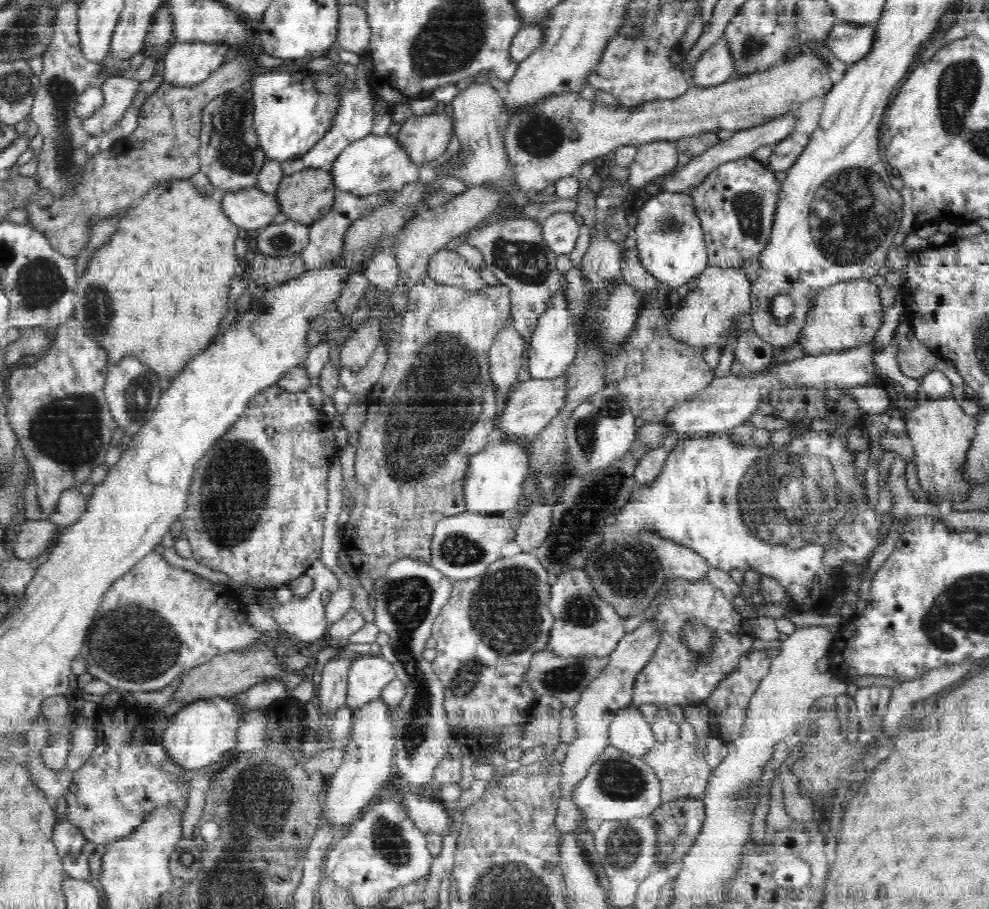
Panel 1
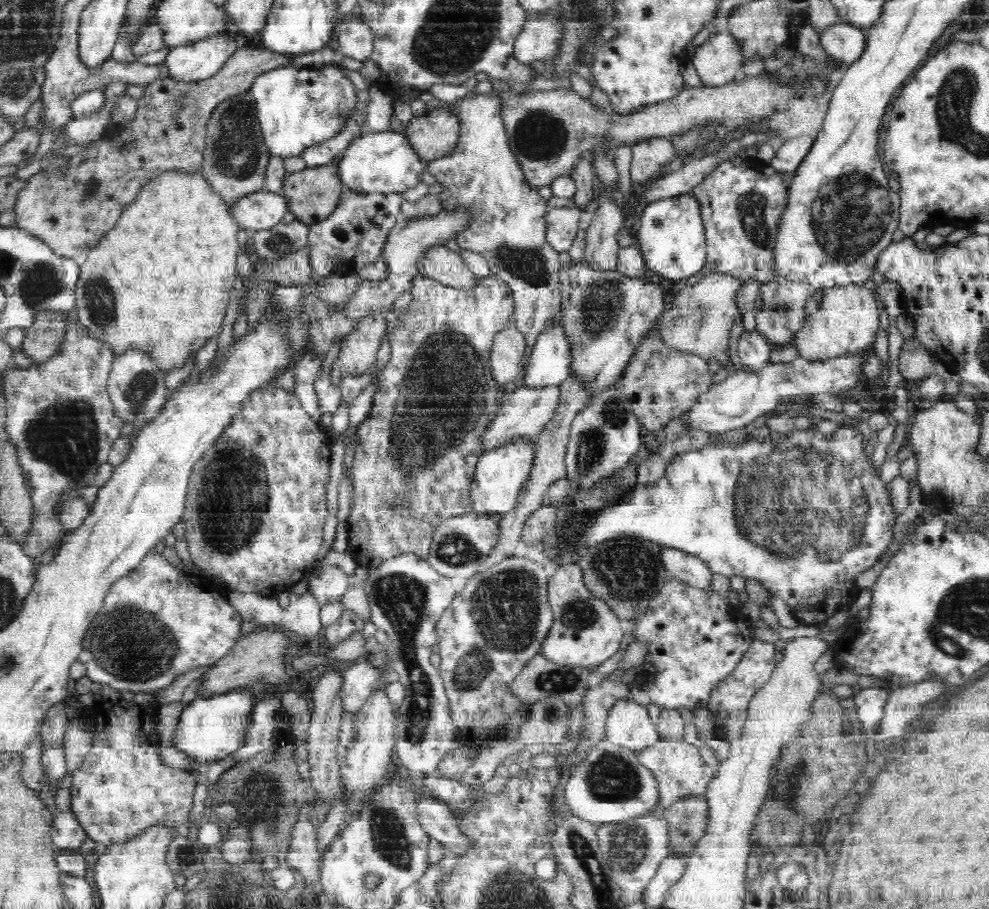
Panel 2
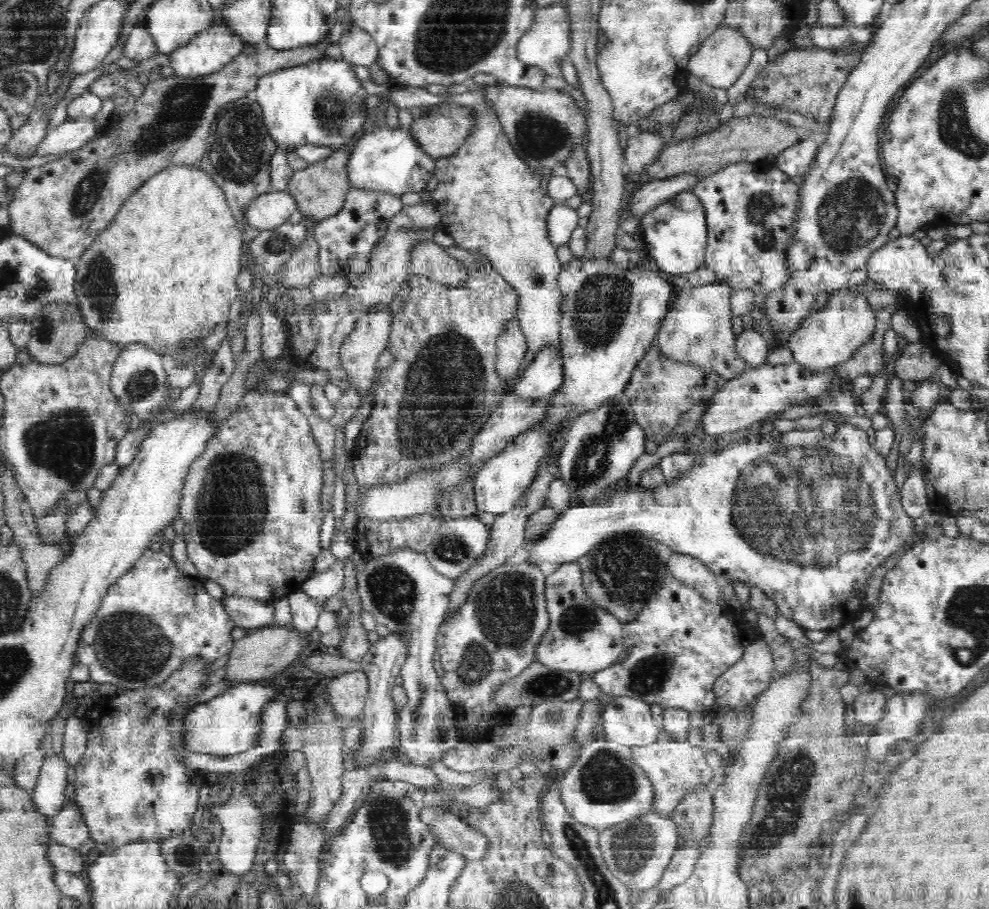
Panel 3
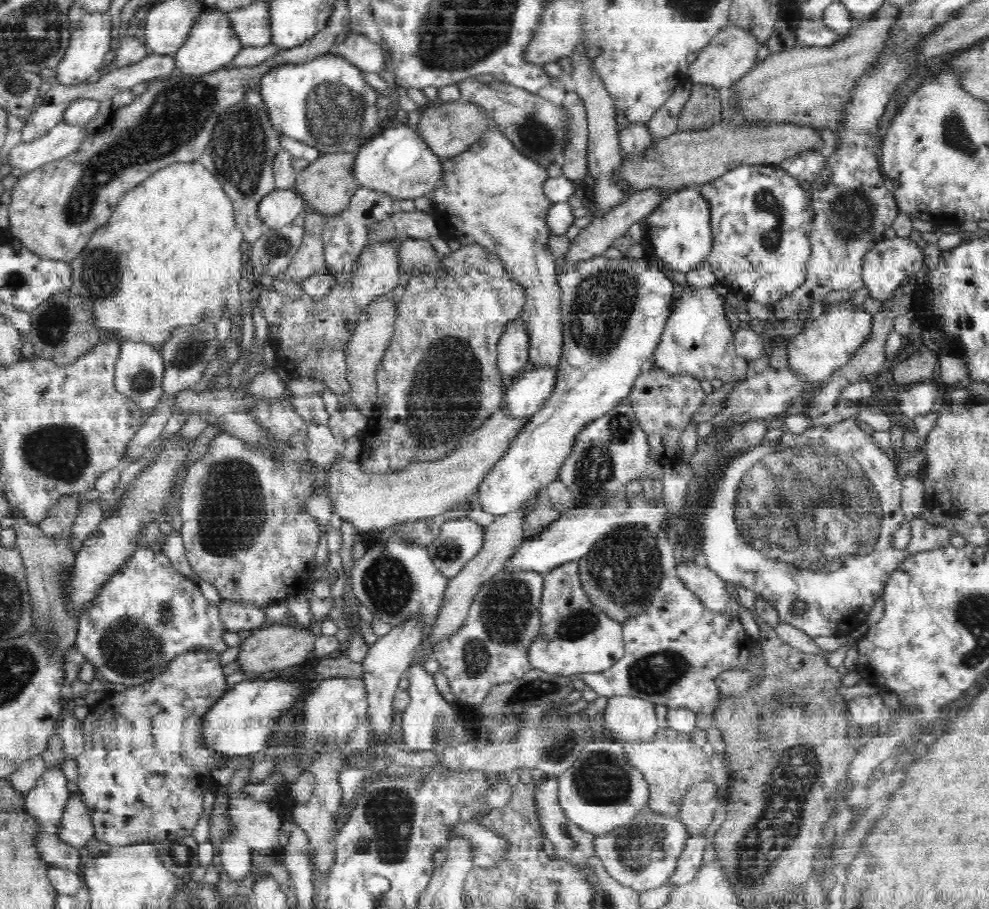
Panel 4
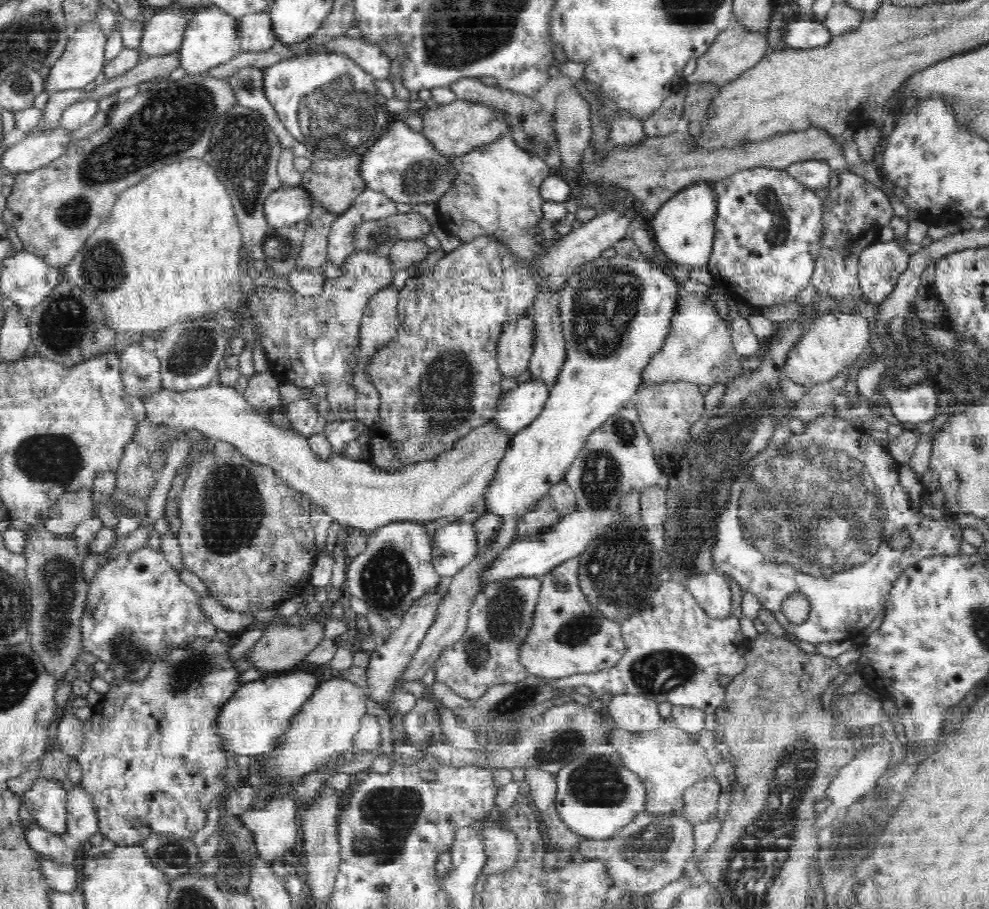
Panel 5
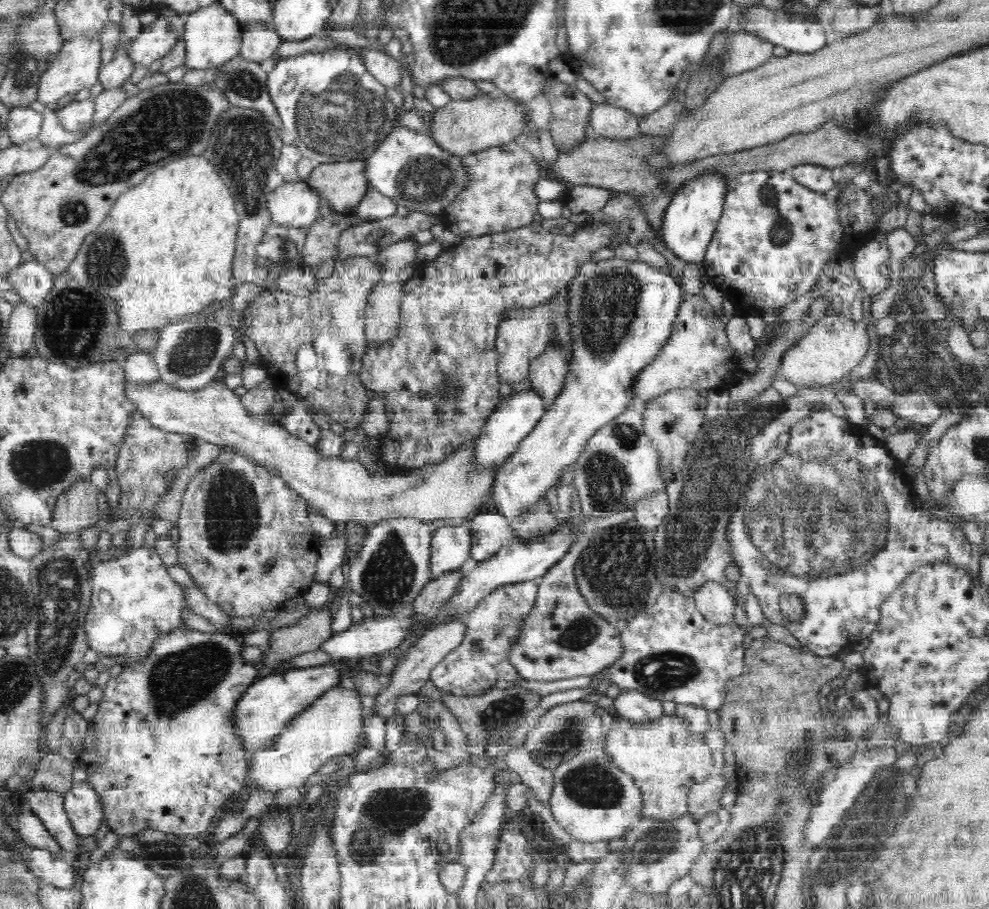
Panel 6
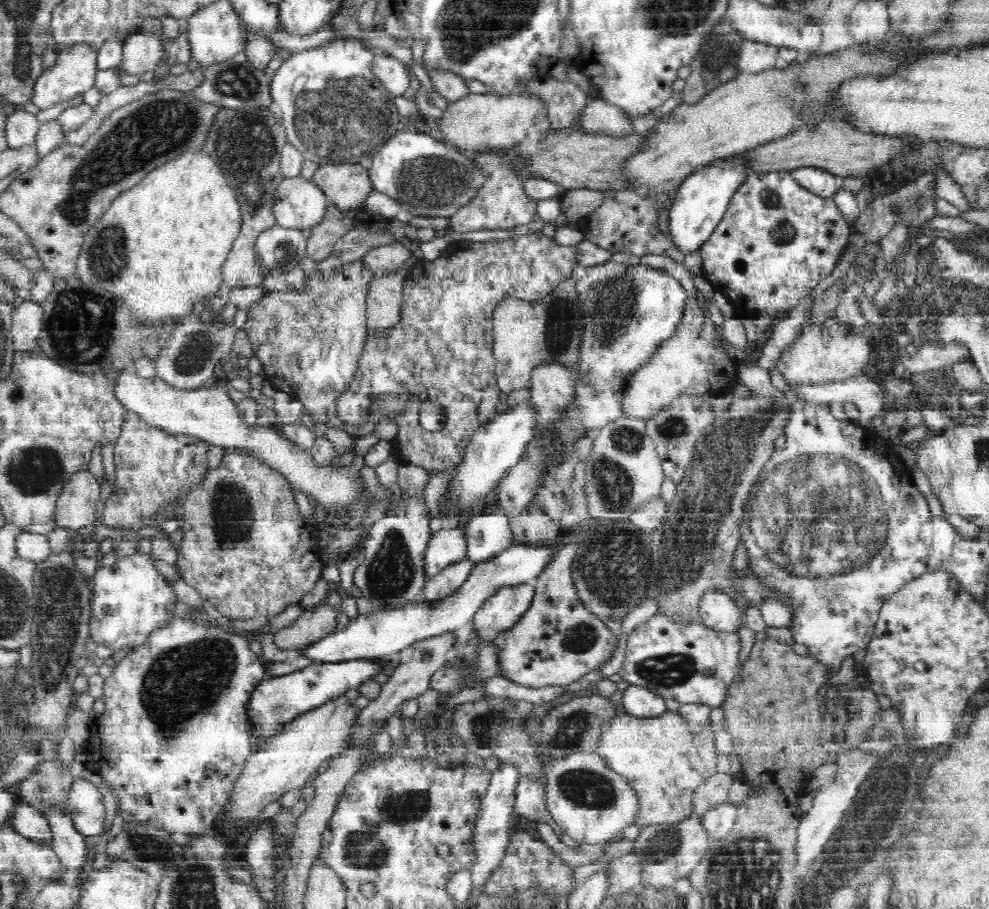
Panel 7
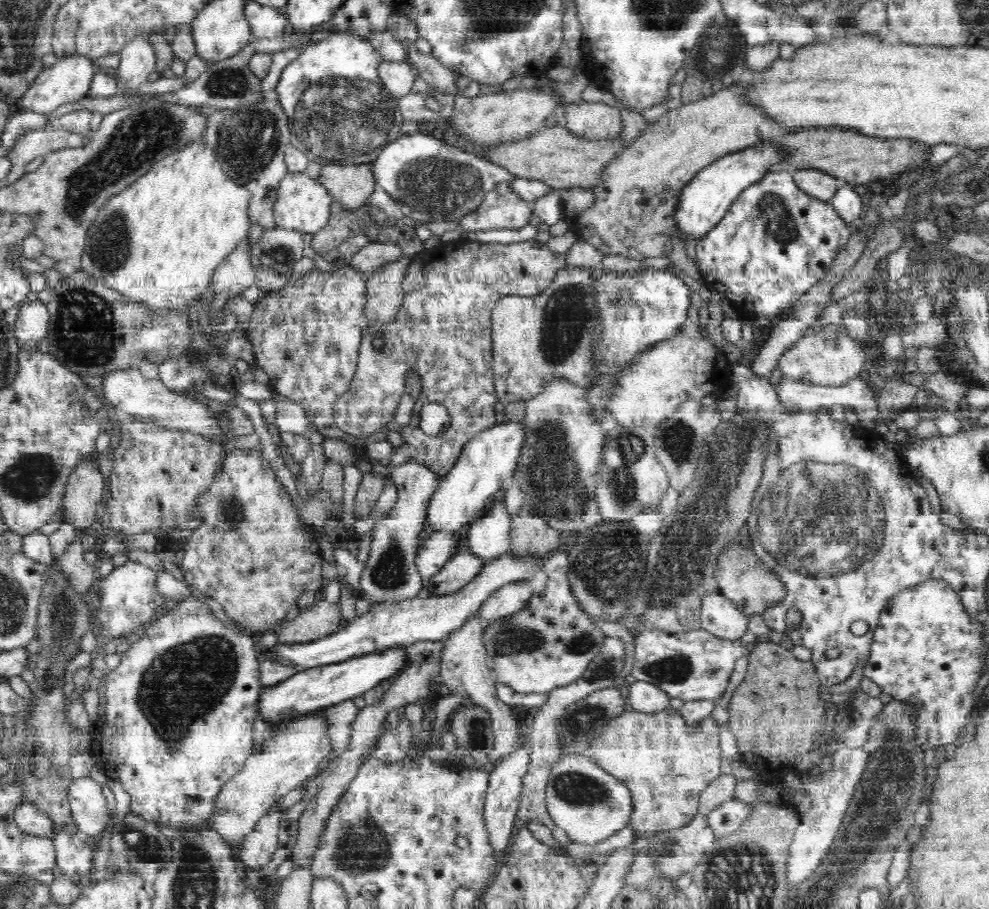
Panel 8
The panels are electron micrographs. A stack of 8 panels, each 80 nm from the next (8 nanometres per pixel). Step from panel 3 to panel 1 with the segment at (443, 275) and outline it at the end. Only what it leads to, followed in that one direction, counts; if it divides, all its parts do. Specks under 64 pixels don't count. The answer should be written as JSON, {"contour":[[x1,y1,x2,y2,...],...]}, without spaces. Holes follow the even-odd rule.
{"contour":[[440,249,428,261,427,276,437,283,461,287,466,291,479,291,486,285,465,257,459,255,456,250]]}

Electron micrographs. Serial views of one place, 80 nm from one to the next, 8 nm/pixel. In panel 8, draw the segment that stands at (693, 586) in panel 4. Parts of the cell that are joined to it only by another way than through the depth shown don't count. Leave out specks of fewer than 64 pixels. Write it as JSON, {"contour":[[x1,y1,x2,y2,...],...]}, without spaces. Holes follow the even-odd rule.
{"contour":[[718,591,702,598,699,617,702,629,724,640,740,640,750,624,749,617]]}

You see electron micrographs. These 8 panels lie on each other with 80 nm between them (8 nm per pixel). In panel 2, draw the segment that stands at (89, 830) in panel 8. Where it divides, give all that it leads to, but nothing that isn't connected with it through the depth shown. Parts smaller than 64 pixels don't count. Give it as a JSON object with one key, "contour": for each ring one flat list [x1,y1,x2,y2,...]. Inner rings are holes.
{"contour":[[71,810,54,813,51,834,54,845,60,851,78,852,80,846,88,839,87,833]]}

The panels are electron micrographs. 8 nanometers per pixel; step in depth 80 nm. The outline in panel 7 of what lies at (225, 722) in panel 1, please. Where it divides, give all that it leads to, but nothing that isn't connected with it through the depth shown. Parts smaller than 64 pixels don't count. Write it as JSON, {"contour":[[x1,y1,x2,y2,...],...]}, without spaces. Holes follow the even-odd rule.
{"contour":[[354,659,342,662,312,663,294,674,264,679,249,694,245,704,245,716,249,724,249,732,253,738,270,738,279,733,284,726,297,716,310,712,317,705,324,704,332,697,348,690,358,689,360,684,373,680,382,672,380,661,373,659]]}

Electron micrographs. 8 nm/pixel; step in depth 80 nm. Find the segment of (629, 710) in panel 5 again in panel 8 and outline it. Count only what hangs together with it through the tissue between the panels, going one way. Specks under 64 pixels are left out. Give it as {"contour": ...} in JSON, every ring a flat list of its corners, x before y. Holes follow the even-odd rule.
{"contour":[[635,681,629,685,628,708,644,713,655,713,669,707,670,696,654,684]]}

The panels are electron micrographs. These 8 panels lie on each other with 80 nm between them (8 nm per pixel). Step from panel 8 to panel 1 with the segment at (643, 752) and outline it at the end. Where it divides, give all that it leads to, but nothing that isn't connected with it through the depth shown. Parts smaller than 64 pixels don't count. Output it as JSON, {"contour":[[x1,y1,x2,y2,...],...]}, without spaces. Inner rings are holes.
{"contour":[[679,740,656,743,643,757,643,761,651,765,660,779,662,789,662,803,673,801,678,797,692,796,701,798,706,791,707,782,711,778,712,769,703,754,700,754,699,744,688,744]]}

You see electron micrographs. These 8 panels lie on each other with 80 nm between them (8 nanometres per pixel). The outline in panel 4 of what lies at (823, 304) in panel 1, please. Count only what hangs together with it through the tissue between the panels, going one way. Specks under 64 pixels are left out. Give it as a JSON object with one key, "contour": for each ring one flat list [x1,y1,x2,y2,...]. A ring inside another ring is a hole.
{"contour":[[848,302,824,307,823,313,808,324,804,324,801,334,791,338,787,344,789,368,803,380,822,382,830,378,836,370,845,366,871,336,873,315,863,310,854,310]]}

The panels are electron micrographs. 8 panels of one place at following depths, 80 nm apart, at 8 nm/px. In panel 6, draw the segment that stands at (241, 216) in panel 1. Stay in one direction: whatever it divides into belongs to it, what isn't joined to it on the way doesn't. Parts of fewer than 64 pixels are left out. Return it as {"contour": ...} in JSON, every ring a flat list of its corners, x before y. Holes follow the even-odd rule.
{"contour":[[298,180,296,182,284,181,276,190,269,192,267,196,268,211,272,215,274,223,285,227,309,227,316,222,321,203,323,202,318,195,318,191,312,190,305,180]]}

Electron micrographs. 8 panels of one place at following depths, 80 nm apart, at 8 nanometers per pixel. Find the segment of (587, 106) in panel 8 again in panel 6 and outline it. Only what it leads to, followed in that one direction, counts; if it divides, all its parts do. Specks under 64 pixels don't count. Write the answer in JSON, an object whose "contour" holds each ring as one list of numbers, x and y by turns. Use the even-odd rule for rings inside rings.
{"contour":[[593,103,589,119,587,137,624,140,641,135,636,115,608,103]]}

